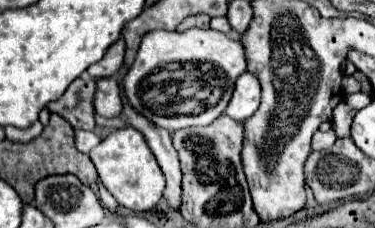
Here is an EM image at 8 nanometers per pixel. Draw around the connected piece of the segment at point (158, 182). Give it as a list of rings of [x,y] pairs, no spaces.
[[[124,127],[112,131],[104,141],[100,141],[92,153],[90,159],[106,185],[106,189],[116,197],[116,201],[132,211],[150,211],[156,207],[156,203],[162,199],[166,181],[162,175],[162,169],[158,167],[144,135],[136,131],[134,127]]]

